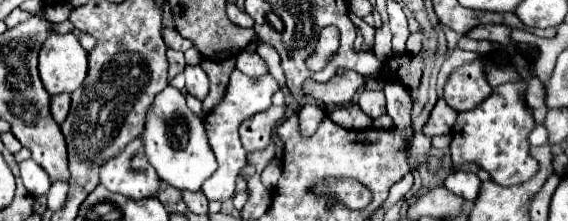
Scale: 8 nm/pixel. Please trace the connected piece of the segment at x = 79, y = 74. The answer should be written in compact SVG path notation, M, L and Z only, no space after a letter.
M50 31L38 57L40 79L50 95L72 93L86 77L86 51L80 47L76 35L58 35Z

